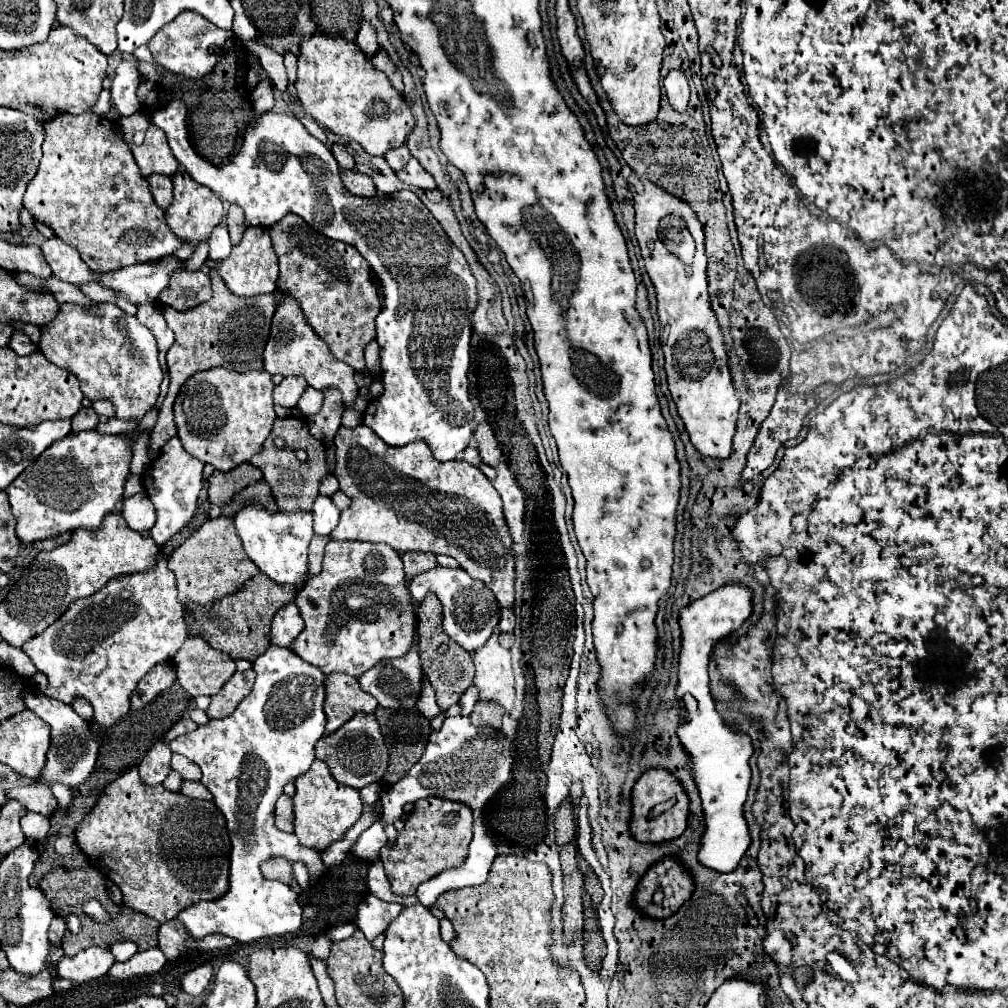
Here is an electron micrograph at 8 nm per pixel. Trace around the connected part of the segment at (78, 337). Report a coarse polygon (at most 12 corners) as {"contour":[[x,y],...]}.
{"contour":[[63,304],[39,350],[91,402],[141,422],[163,370],[115,304]]}

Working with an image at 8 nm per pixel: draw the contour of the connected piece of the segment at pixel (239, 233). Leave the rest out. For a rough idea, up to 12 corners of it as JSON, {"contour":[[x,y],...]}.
{"contour":[[235,204],[227,212],[231,242],[239,244],[245,232],[243,212]]}

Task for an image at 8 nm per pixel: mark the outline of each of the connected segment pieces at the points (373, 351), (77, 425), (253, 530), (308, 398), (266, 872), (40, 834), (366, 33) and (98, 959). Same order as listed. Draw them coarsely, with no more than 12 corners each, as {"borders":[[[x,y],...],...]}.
{"borders":[[[375,340],[365,348],[371,376],[379,378],[379,346]],[[87,408],[71,418],[71,432],[93,430],[97,416],[87,416]],[[235,512],[247,556],[279,584],[307,574],[313,514]],[[307,388],[299,400],[303,416],[321,410],[323,392]],[[271,858],[261,864],[267,880],[291,884],[293,870],[281,858]],[[27,812],[21,828],[27,840],[43,840],[49,832],[49,818]],[[361,22],[357,46],[367,58],[379,50],[375,28]],[[93,946],[61,958],[61,978],[83,984],[107,974],[115,958]]]}

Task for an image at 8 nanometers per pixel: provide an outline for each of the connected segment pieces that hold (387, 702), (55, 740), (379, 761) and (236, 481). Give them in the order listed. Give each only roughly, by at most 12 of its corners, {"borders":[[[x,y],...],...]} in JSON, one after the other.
{"borders":[[[419,633],[409,654],[381,660],[359,688],[379,706],[415,706],[421,692]],[[25,694],[27,708],[51,724],[39,774],[69,788],[93,772],[99,736],[69,704]],[[375,714],[323,736],[315,756],[361,790],[389,766]],[[249,462],[209,476],[211,504],[225,506],[233,494],[257,484],[261,470]]]}

